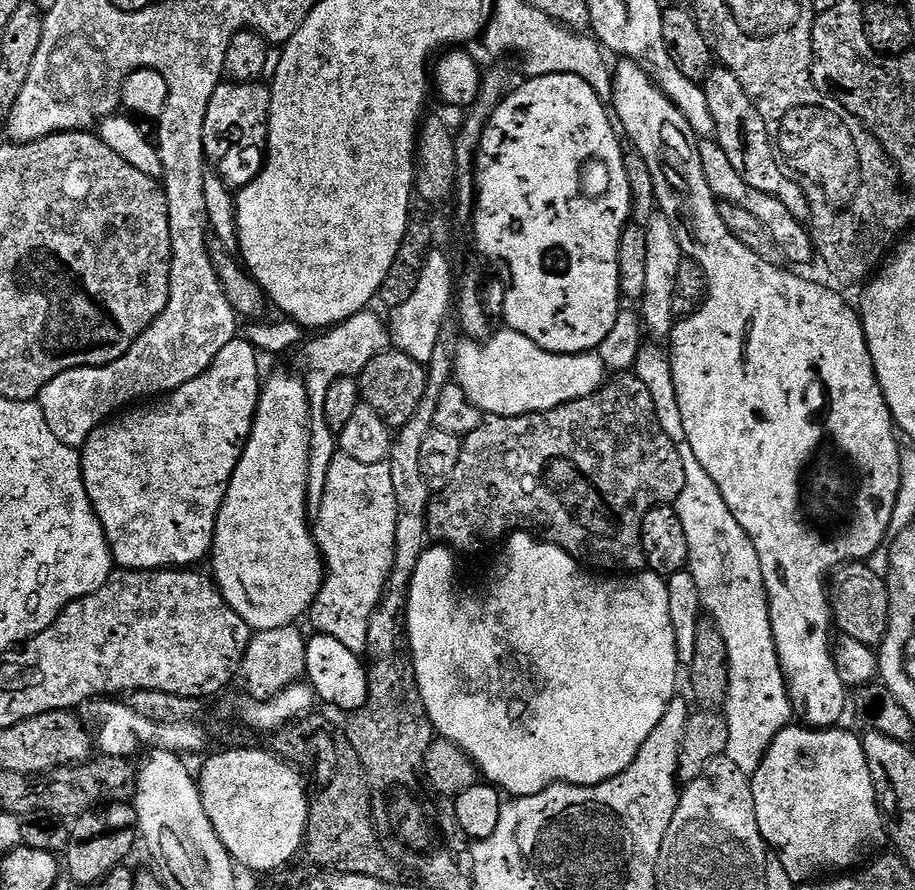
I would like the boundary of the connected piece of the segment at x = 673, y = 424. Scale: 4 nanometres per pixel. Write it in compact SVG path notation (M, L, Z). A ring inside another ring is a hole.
M645 343L637 355L634 375L650 390L654 398L654 410L662 430L670 434L682 454L682 466L686 470L686 486L675 502L678 518L686 529L688 543L688 567L694 582L698 582L698 594L703 611L714 618L717 629L727 646L729 662L729 694L724 702L724 716L730 730L725 756L749 778L753 776L765 758L766 750L794 718L788 685L780 666L777 644L774 642L770 622L768 591L762 578L762 566L754 542L738 526L738 518L726 506L726 498L718 490L714 478L702 470L702 462L694 458L690 442L686 438L686 426L682 426L682 410L678 410L678 394L674 390L672 362L667 351L656 344Z

